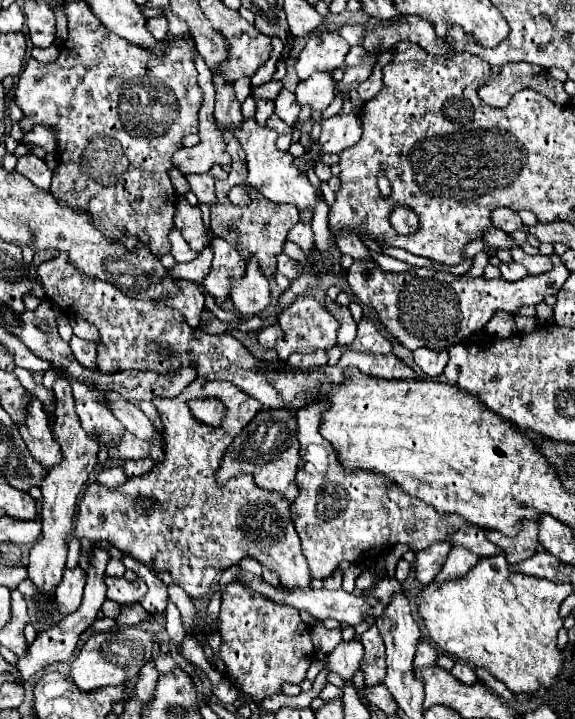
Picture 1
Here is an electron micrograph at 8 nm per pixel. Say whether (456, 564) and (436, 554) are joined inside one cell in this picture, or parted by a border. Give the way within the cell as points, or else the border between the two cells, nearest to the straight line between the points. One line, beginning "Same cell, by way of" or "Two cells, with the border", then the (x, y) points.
Two cells, with the border (434, 581), (434, 578), (436, 578), (436, 576), (438, 576), (438, 574), (442, 571), (443, 565), (446, 563), (447, 557), (449, 556), (451, 547)

